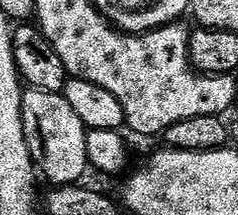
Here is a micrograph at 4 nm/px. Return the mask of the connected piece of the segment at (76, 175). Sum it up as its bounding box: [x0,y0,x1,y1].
[21,89,90,186]

